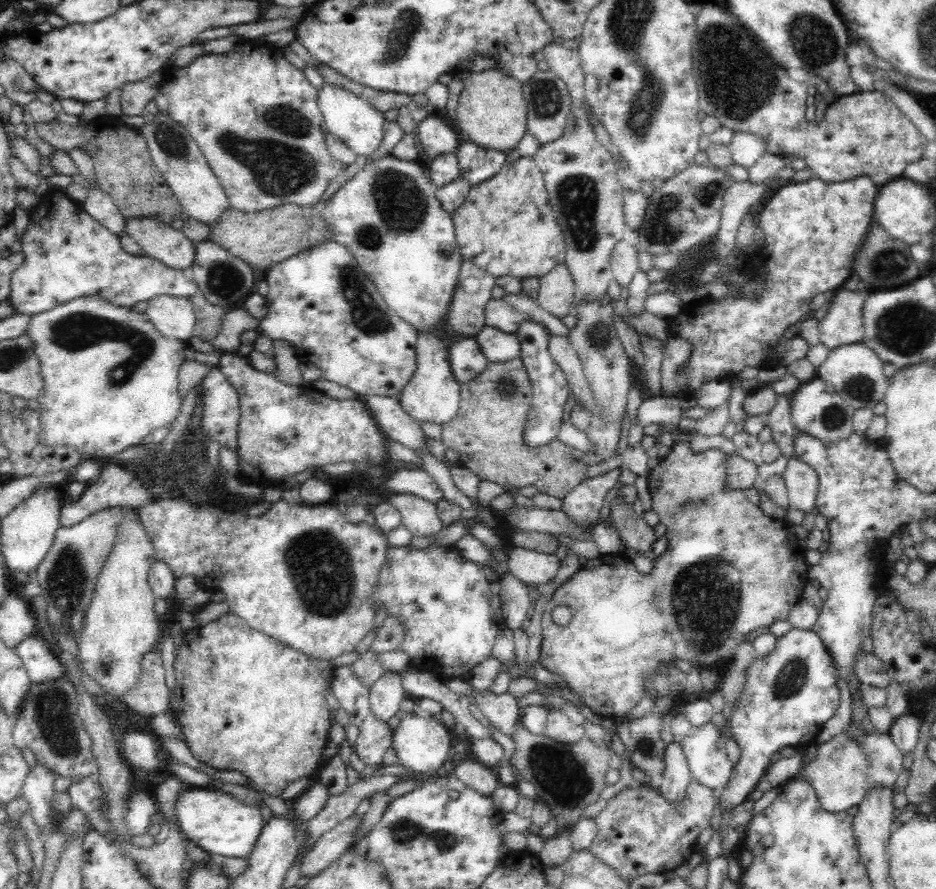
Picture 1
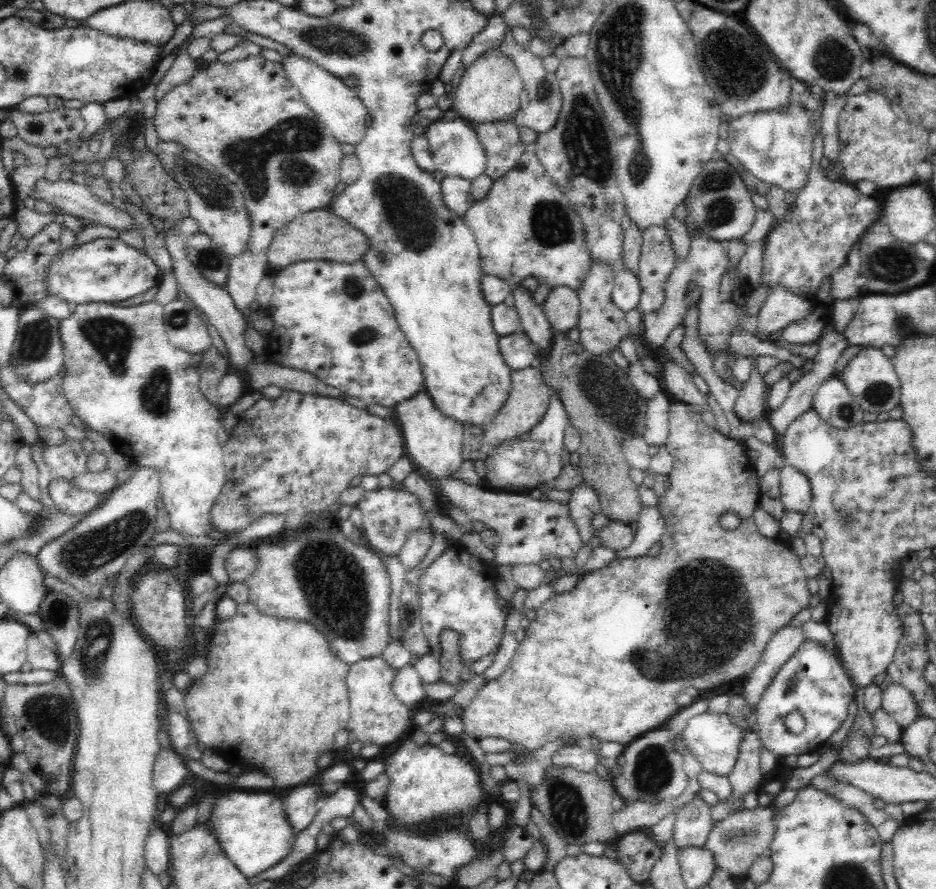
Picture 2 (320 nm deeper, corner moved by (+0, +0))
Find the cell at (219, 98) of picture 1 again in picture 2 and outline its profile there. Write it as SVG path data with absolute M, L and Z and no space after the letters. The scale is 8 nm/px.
M260 55L232 64L202 64L190 80L176 86L159 101L155 116L159 140L182 144L208 161L232 182L245 198L252 223L249 243L240 256L231 260L224 287L244 317L246 346L257 356L264 355L270 342L254 328L249 316L253 312L250 306L256 301L256 287L266 276L266 268L269 267L267 249L276 231L284 228L293 218L330 206L334 189L341 182L339 170L344 154L340 149L340 142L326 129L306 105L300 92L287 80L281 64L269 62Z

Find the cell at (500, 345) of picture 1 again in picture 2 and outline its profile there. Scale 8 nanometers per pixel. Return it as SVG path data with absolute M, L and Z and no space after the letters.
M523 330L500 336L498 344L503 359L513 371L534 366L538 347Z

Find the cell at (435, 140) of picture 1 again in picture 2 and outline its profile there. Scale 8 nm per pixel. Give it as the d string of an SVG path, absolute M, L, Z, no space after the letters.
M459 116L455 120L450 120L450 122L438 119L428 126L425 135L429 140L435 170L440 170L447 176L456 176L471 182L476 180L478 176L486 174L486 151L478 140L473 124Z

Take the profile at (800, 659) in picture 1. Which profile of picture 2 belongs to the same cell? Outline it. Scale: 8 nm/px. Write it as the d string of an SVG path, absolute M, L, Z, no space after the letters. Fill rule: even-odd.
M806 639L774 676L755 707L759 737L764 748L772 750L780 760L789 754L817 751L834 732L840 730L853 701L852 683L832 648ZM795 710L802 712L806 726L802 732L790 734L786 732L784 718Z

